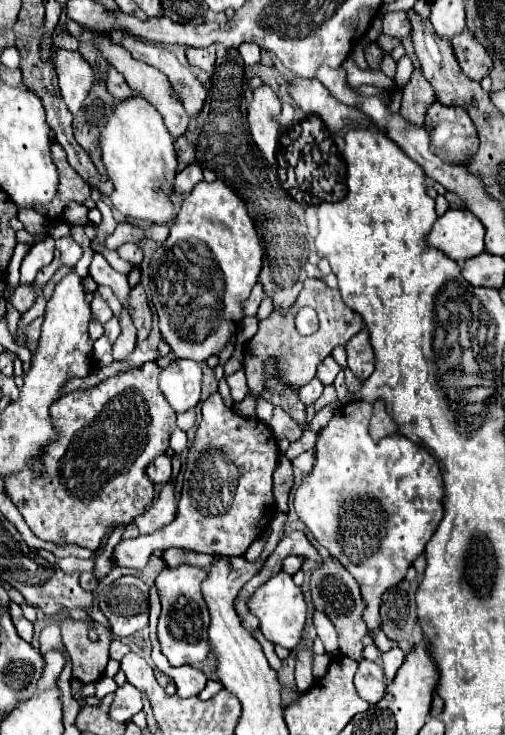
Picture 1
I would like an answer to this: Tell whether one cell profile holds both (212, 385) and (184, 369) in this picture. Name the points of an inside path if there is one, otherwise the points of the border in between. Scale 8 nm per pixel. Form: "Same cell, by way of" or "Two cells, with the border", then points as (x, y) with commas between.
Two cells, with the border (200, 402), (201, 384), (203, 379), (203, 369), (201, 366), (201, 362)

